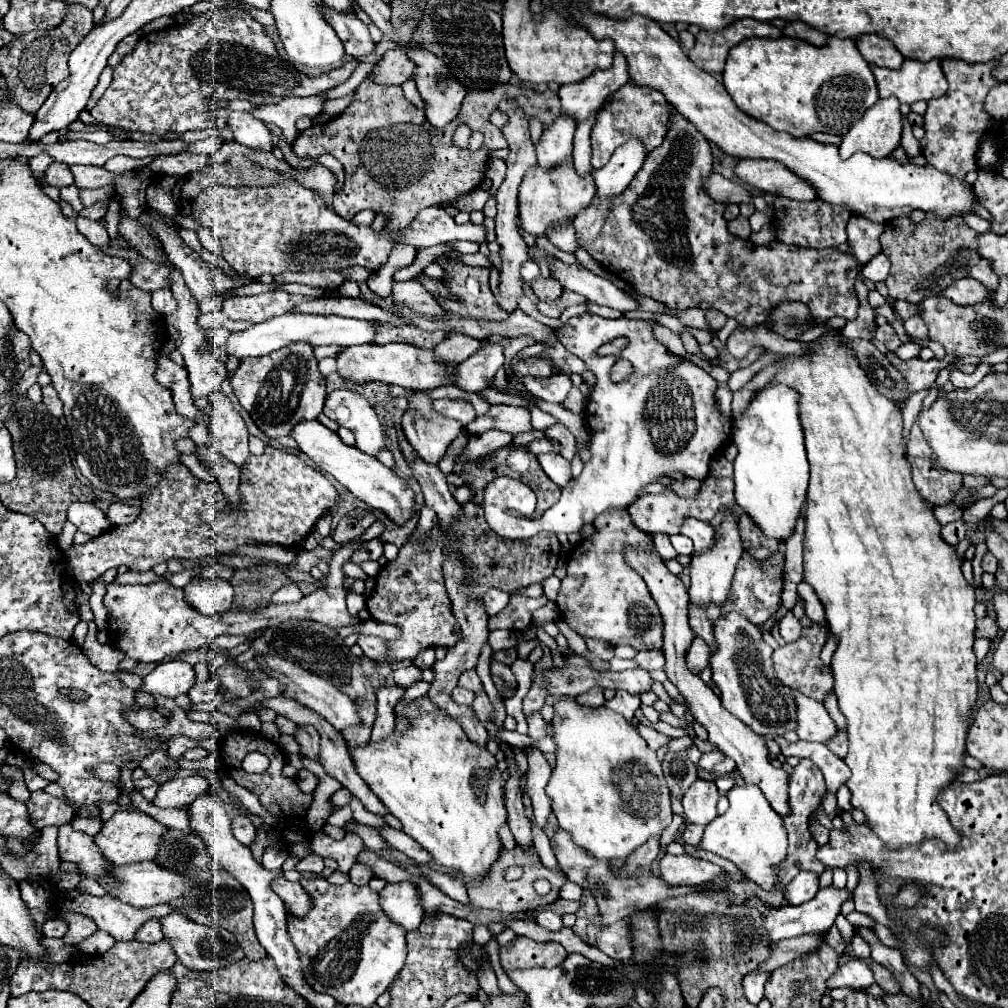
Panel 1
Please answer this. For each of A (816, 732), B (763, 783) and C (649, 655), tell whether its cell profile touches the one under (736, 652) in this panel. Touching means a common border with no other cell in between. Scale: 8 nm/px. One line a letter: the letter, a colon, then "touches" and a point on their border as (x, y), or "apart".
A: touches (796, 708)
B: touches (739, 718)
C: apart

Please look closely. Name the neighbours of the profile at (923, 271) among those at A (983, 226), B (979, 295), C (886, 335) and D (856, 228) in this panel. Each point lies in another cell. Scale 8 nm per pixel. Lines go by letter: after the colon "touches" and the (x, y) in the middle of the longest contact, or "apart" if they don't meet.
A: touches (970, 226)
B: touches (952, 282)
C: apart
D: touches (879, 239)

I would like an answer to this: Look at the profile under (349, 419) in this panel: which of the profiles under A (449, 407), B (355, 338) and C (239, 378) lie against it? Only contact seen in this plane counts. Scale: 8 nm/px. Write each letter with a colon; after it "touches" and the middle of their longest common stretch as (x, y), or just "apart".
A: apart
B: apart
C: touches (324, 402)

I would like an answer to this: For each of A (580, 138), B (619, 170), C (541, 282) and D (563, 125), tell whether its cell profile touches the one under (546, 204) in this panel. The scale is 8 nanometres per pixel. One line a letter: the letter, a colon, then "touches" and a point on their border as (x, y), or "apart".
A: touches (577, 171)
B: touches (595, 184)
C: apart
D: touches (554, 166)

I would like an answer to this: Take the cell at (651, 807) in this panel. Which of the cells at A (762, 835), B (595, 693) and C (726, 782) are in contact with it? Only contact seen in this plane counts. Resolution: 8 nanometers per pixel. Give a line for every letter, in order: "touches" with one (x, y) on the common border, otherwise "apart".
A: apart
B: touches (587, 705)
C: apart

